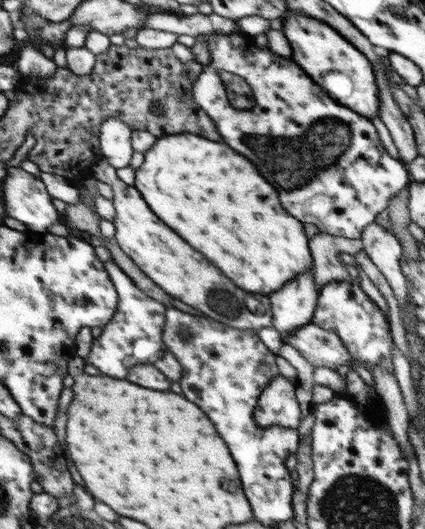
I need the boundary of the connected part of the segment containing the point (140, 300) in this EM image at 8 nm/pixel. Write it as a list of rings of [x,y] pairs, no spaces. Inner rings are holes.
[[[108,263],[111,279],[115,282],[120,295],[119,312],[115,318],[103,328],[102,334],[95,338],[90,355],[84,360],[100,368],[104,374],[114,378],[128,378],[128,370],[136,364],[152,364],[164,357],[170,350],[164,342],[167,334],[168,308],[162,302],[151,298],[134,283],[134,280],[117,264]]]

